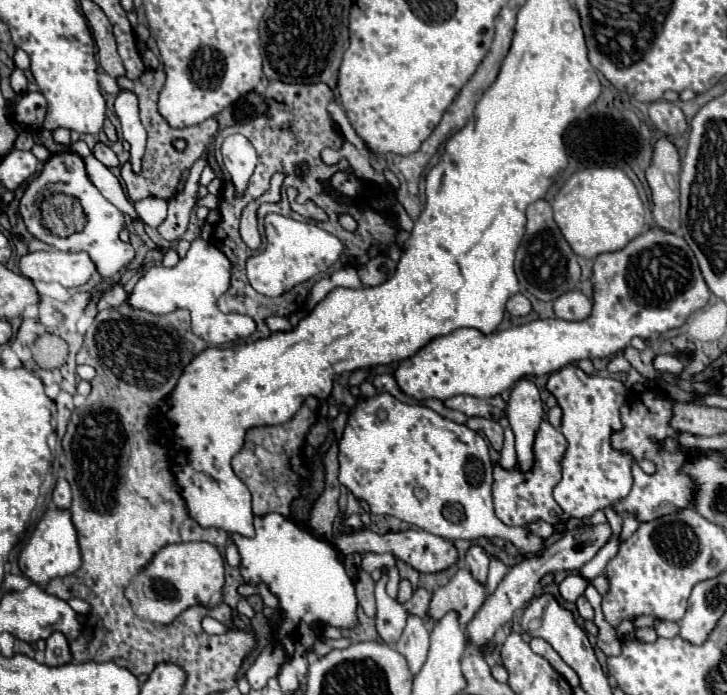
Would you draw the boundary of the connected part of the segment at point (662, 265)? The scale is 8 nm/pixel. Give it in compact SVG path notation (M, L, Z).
M658 228L646 230L618 252L598 256L592 280L594 306L590 318L582 322L558 318L534 320L488 336L474 328L460 328L446 336L436 336L396 368L394 378L400 390L416 400L446 400L456 394L478 398L498 396L510 390L520 378L546 376L582 358L612 356L622 352L634 336L648 340L654 332L678 328L710 298L710 290L690 246L682 236Z

